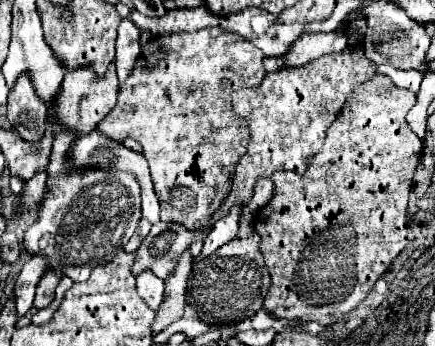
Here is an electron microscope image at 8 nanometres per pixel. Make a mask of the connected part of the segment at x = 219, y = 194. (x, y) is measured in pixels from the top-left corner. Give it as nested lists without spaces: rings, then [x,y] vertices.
[[[223,28],[167,34],[163,38],[151,38],[151,42],[141,48],[141,56],[135,60],[129,78],[119,84],[117,104],[99,122],[97,130],[115,142],[133,138],[143,146],[143,156],[149,162],[155,192],[161,202],[163,222],[181,224],[187,230],[211,228],[211,218],[231,192],[231,174],[235,174],[235,166],[247,152],[249,142],[247,122],[235,118],[231,94],[239,88],[255,88],[263,82],[267,74],[263,58],[265,54],[257,46],[251,46],[251,42],[239,38],[239,34]]]

